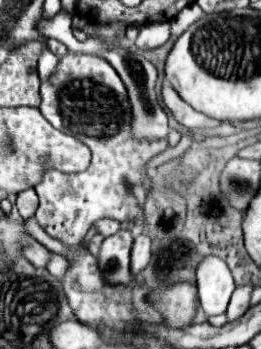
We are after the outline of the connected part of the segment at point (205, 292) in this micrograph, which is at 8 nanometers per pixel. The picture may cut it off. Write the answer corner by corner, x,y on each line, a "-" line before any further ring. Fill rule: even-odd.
207,256
197,266
197,288
199,288
199,304
205,316
223,314
227,310
229,298
235,290
235,282
229,266
217,258

